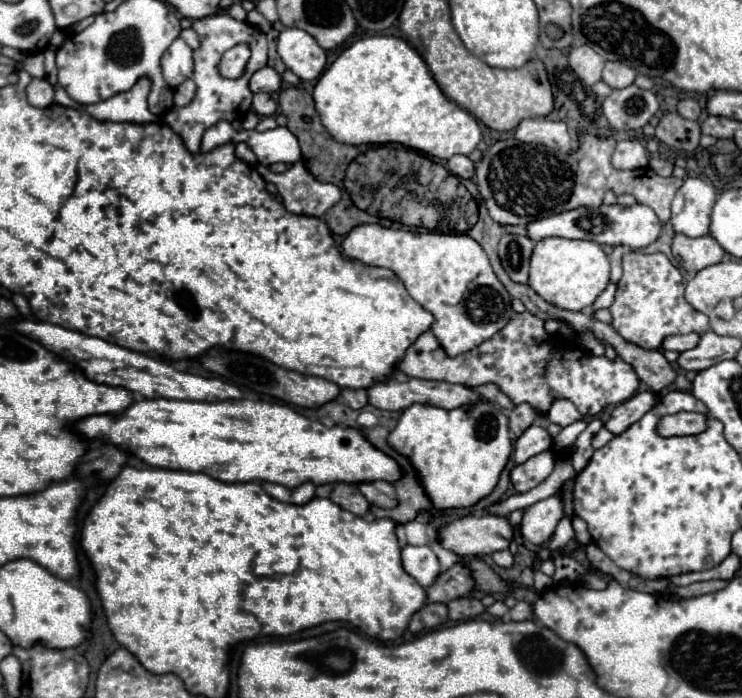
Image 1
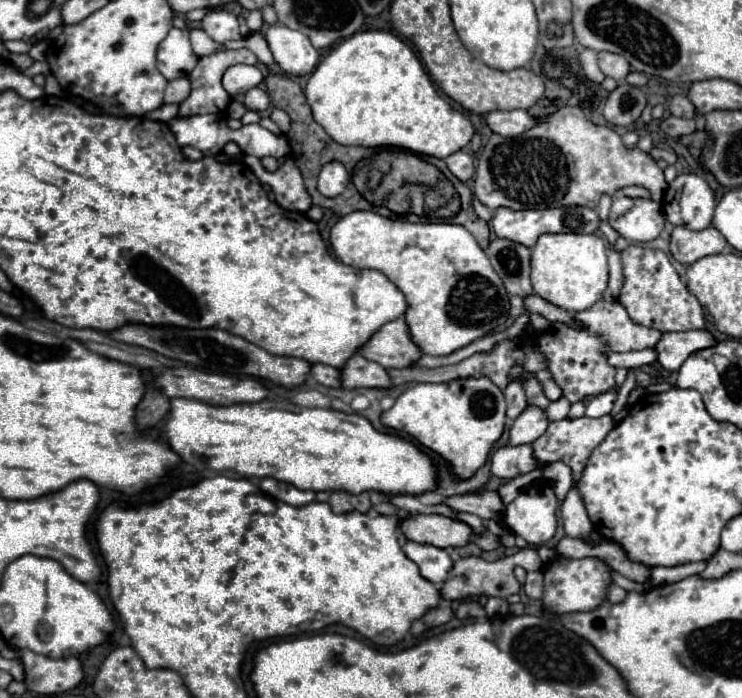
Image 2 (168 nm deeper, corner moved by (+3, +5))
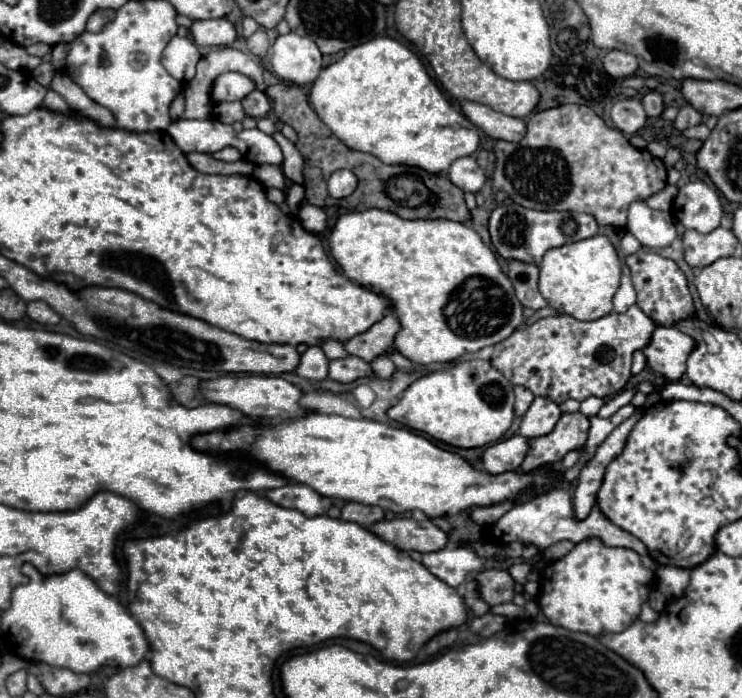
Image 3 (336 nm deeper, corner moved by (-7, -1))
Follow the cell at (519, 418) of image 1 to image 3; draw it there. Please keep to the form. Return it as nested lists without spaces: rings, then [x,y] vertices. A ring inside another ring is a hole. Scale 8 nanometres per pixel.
[[[515,387],[515,415],[523,417],[527,413],[527,409],[531,407],[535,395],[531,391],[527,391],[527,387]]]

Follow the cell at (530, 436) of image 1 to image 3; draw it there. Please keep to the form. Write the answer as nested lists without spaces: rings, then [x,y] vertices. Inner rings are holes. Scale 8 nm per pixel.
[[[535,397],[529,411],[523,415],[519,435],[525,439],[535,439],[539,435],[549,435],[559,421],[559,407],[547,397]]]

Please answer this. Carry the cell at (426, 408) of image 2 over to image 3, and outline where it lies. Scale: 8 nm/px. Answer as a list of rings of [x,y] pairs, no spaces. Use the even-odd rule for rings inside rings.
[[[465,361],[465,363],[457,363],[445,371],[435,371],[429,373],[421,379],[417,379],[413,385],[407,387],[407,391],[403,393],[401,401],[397,405],[393,405],[387,415],[391,419],[395,419],[397,423],[427,433],[433,439],[447,443],[451,447],[459,447],[459,449],[475,449],[475,447],[483,447],[489,443],[499,441],[511,427],[513,423],[513,385],[497,371],[491,367],[489,361]]]

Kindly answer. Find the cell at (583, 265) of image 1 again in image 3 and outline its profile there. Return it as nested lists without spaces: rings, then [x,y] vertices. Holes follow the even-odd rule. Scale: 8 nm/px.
[[[605,235],[549,249],[539,269],[539,291],[559,313],[567,313],[579,321],[593,321],[613,311],[613,295],[619,289],[621,277],[621,259]]]

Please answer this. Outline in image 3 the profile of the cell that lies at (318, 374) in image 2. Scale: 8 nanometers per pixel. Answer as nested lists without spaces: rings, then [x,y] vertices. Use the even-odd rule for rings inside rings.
[[[309,347],[303,355],[301,355],[301,363],[295,371],[299,377],[305,379],[315,379],[315,381],[323,381],[329,375],[329,359],[325,357],[321,347]]]

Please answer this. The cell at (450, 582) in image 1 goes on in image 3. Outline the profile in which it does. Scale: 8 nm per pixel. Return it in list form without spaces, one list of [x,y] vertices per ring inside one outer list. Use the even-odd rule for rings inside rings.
[[[483,569],[479,573],[473,575],[473,581],[477,583],[477,593],[479,597],[489,603],[489,605],[499,605],[499,603],[507,603],[507,601],[513,601],[515,597],[515,581],[513,577],[509,575],[509,571],[505,569]]]

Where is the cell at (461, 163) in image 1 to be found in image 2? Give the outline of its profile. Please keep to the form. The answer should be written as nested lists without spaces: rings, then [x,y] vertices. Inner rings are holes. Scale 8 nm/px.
[[[457,151],[453,155],[449,155],[445,159],[449,171],[459,179],[459,181],[469,181],[475,173],[475,163],[473,163],[473,157],[465,151]]]

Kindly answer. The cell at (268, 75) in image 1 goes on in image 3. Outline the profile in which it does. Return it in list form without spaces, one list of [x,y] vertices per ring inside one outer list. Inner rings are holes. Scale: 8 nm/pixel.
[[[223,73],[215,79],[215,85],[211,89],[211,99],[213,101],[241,101],[255,89],[257,85],[251,77],[243,73]]]

